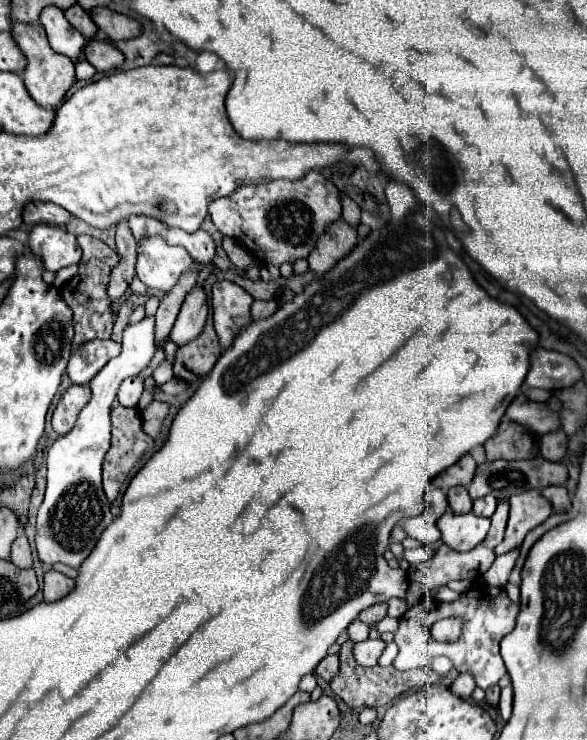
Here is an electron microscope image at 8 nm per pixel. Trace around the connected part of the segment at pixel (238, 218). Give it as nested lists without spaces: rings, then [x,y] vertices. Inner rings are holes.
[[[311,170],[303,180],[273,180],[265,184],[253,184],[253,186],[241,186],[231,196],[217,198],[209,204],[209,214],[213,218],[213,224],[225,234],[235,238],[239,244],[243,244],[255,258],[259,258],[263,264],[271,262],[275,266],[283,262],[295,262],[297,258],[307,258],[313,250],[317,238],[325,232],[327,224],[341,218],[341,200],[339,190],[331,180],[327,180],[319,170]]]

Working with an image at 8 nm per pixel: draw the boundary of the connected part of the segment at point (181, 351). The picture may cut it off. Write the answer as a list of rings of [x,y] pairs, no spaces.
[[[209,309],[207,324],[205,324],[203,332],[195,340],[185,344],[183,348],[177,348],[177,352],[175,352],[173,372],[177,378],[183,380],[183,368],[193,372],[199,378],[207,376],[211,372],[211,368],[215,366],[215,360],[221,354],[221,344],[219,344],[219,338],[215,332],[212,310]]]

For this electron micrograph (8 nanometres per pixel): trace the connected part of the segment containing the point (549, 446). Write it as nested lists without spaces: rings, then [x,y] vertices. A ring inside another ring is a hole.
[[[563,430],[549,432],[549,434],[541,436],[541,440],[539,440],[539,454],[545,460],[561,462],[567,452],[567,442],[569,442],[569,436]]]

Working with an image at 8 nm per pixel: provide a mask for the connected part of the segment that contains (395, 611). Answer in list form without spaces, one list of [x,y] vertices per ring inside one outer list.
[[[391,598],[387,604],[389,604],[389,612],[387,612],[387,614],[393,616],[393,618],[399,618],[399,616],[401,616],[403,612],[407,612],[407,608],[409,608],[407,602],[405,602],[405,600],[399,600],[399,598]]]

